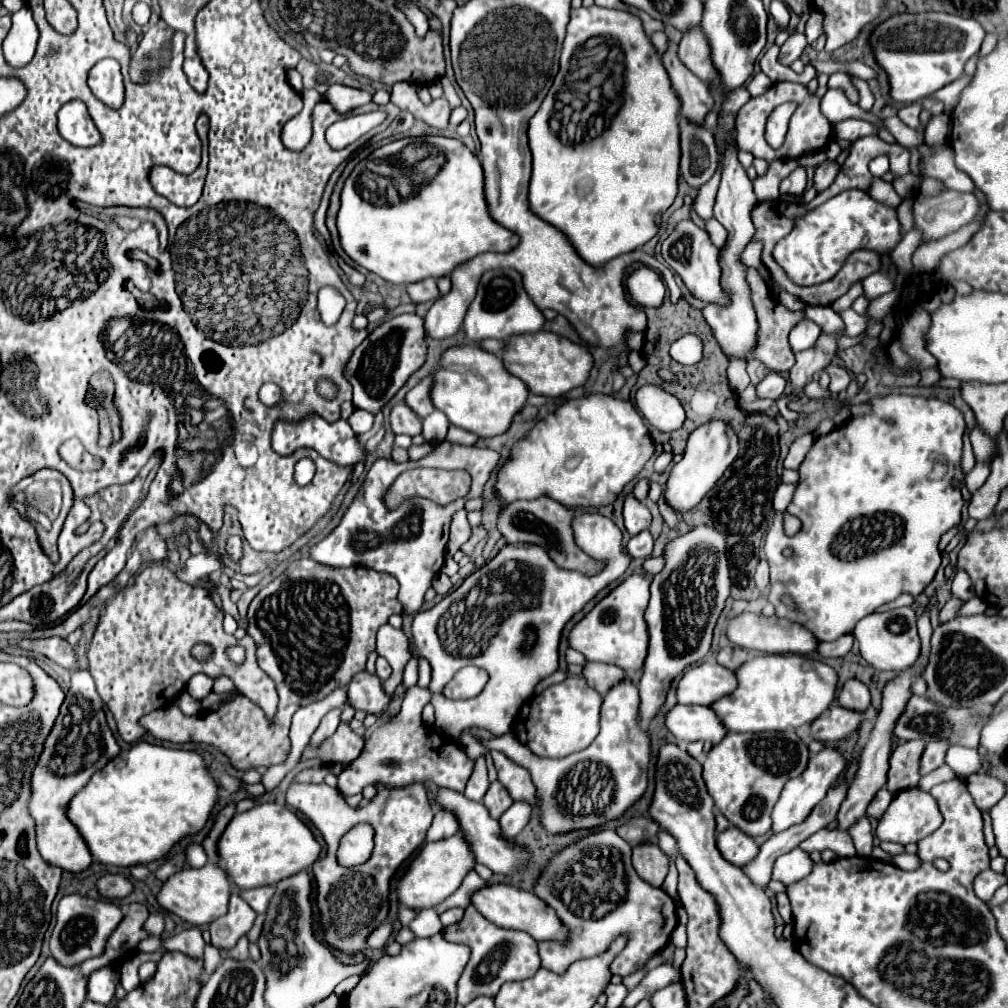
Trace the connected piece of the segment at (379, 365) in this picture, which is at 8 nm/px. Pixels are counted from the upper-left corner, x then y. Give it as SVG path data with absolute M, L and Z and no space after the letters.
M398 315L380 323L354 351L346 365L346 379L354 387L354 405L370 413L378 413L406 383L406 379L422 367L426 359L424 319L418 315Z

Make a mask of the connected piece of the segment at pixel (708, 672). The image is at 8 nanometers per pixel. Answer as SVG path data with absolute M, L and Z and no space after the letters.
M700 663L684 671L676 687L676 699L682 705L710 705L728 695L734 685L736 677L730 669L720 667L718 663Z

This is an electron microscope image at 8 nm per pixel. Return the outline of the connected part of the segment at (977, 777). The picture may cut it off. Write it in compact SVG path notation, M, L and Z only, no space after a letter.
M974 773L968 777L968 791L974 799L974 805L982 811L982 813L988 813L1006 793L1006 785L996 779L996 777L990 777L990 775L980 775L980 773Z

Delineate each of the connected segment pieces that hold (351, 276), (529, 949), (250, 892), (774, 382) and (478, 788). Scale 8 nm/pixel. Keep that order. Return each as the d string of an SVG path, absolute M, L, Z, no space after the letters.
M340 261L340 269L346 273L346 277L348 277L348 281L350 281L352 285L356 285L356 287L362 287L362 285L364 285L364 275L362 275L360 271L348 267L344 261Z
M470 905L466 907L464 923L456 923L456 927L446 927L442 931L442 935L444 935L444 939L448 939L452 943L464 943L472 949L470 961L464 967L464 971L460 975L460 981L458 981L456 1003L460 1003L460 1005L466 1005L466 1003L470 1003L472 999L476 999L480 995L494 997L506 981L528 979L540 969L536 941L528 933L502 929L502 927L490 923L486 917L482 917Z
M266 885L266 887L256 887L256 889L244 889L238 893L256 913L266 913L268 903L274 895L274 885Z
M768 373L760 383L758 383L758 395L760 399L780 399L786 387L786 379L780 373Z
M484 755L476 759L476 765L474 765L474 773L472 777L468 779L466 783L466 789L464 789L464 795L472 801L482 801L486 789L488 789L488 773L486 773L486 759Z

